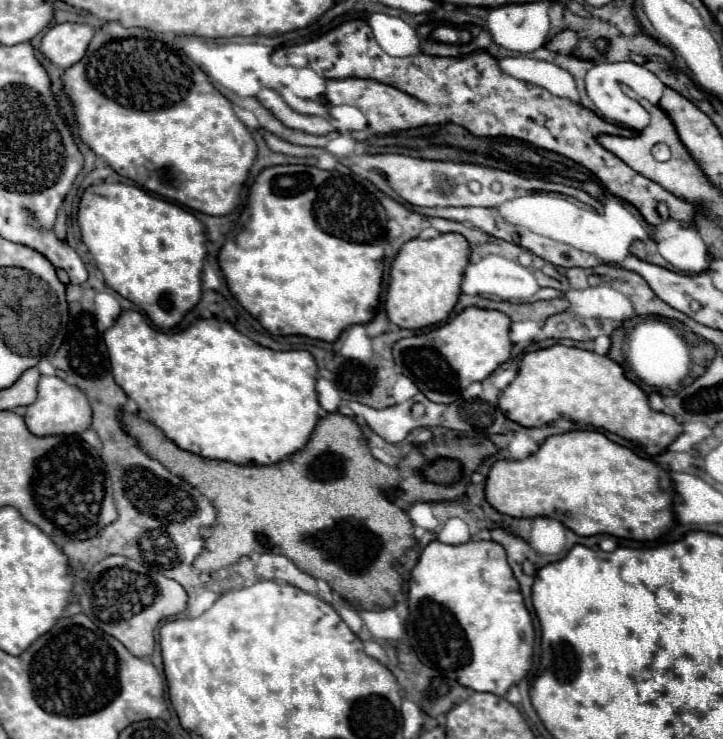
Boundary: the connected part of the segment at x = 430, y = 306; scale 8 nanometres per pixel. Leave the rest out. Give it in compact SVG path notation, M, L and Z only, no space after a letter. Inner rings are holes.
M457 233L439 235L435 239L411 239L407 241L391 263L389 285L385 293L387 319L401 329L423 329L441 323L453 311L463 269L469 261L469 245Z

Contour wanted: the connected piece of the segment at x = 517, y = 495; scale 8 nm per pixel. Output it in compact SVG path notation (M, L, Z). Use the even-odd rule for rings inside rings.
M569 431L547 437L527 459L495 461L485 483L487 503L503 515L517 519L555 517L577 535L613 535L635 541L653 541L673 525L673 483L669 475L649 459L641 459L627 447L609 441L599 431Z

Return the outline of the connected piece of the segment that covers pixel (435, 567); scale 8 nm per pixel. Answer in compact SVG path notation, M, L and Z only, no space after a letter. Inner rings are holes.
M431 541L419 555L409 579L409 621L407 635L419 661L429 667L439 667L455 675L457 683L473 691L489 691L505 695L507 689L519 683L531 667L533 653L533 621L523 605L519 583L515 581L503 547L495 541L467 541L461 545L447 545Z

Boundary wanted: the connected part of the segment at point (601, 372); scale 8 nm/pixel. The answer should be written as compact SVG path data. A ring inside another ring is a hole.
M563 345L523 355L517 377L499 395L499 409L503 409L507 419L523 427L541 427L557 419L587 423L645 445L649 455L663 453L683 431L671 415L649 409L647 395L625 377L615 361L593 351Z

